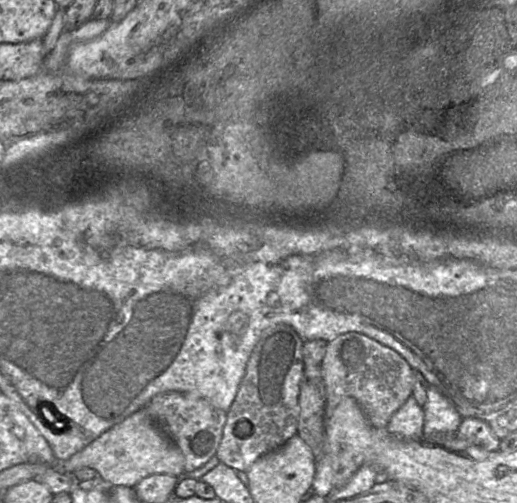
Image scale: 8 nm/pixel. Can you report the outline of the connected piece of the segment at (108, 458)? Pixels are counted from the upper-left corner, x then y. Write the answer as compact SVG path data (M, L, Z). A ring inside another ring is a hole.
M141 408L67 460L59 460L54 467L59 472L74 472L83 467L93 468L103 480L113 485L133 487L152 474L170 474L176 477L183 475L185 457L148 411Z

